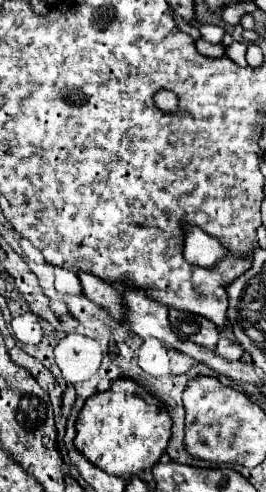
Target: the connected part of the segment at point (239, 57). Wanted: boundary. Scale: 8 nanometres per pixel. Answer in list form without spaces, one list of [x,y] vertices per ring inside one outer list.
[[[232,42],[228,48],[226,48],[226,56],[232,58],[238,66],[246,66],[246,44],[244,42]]]

